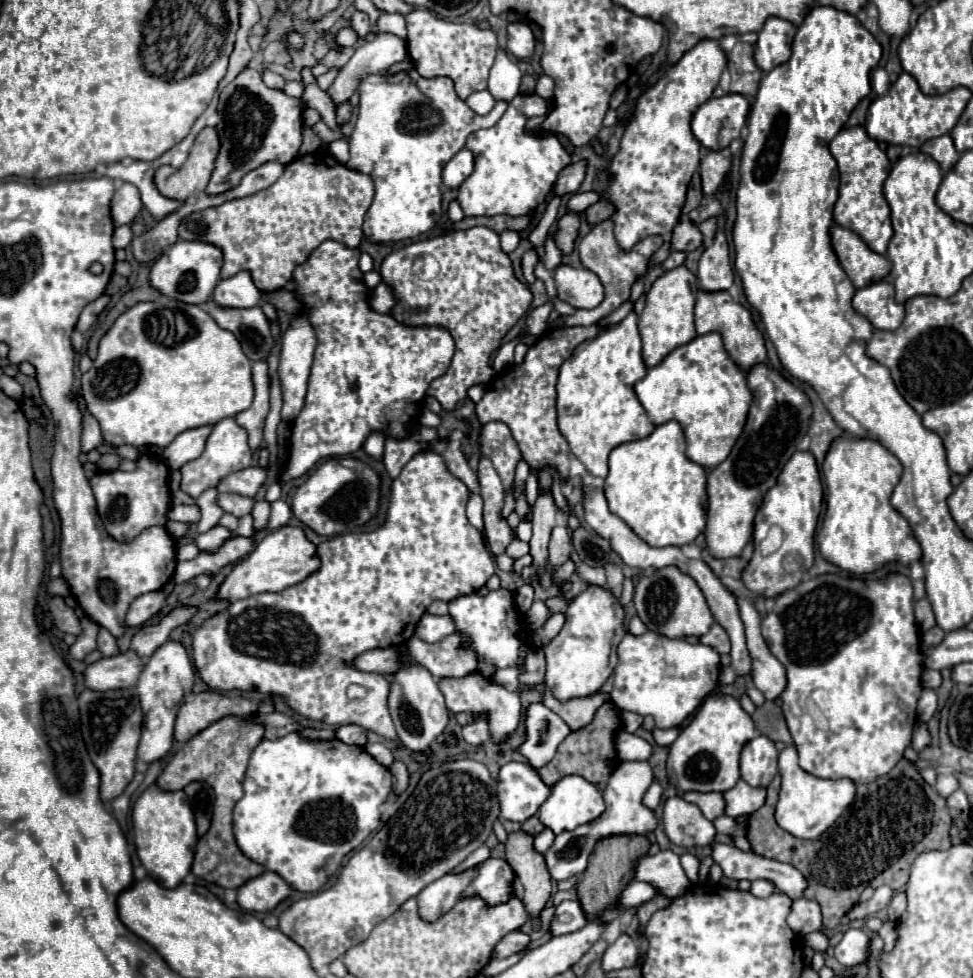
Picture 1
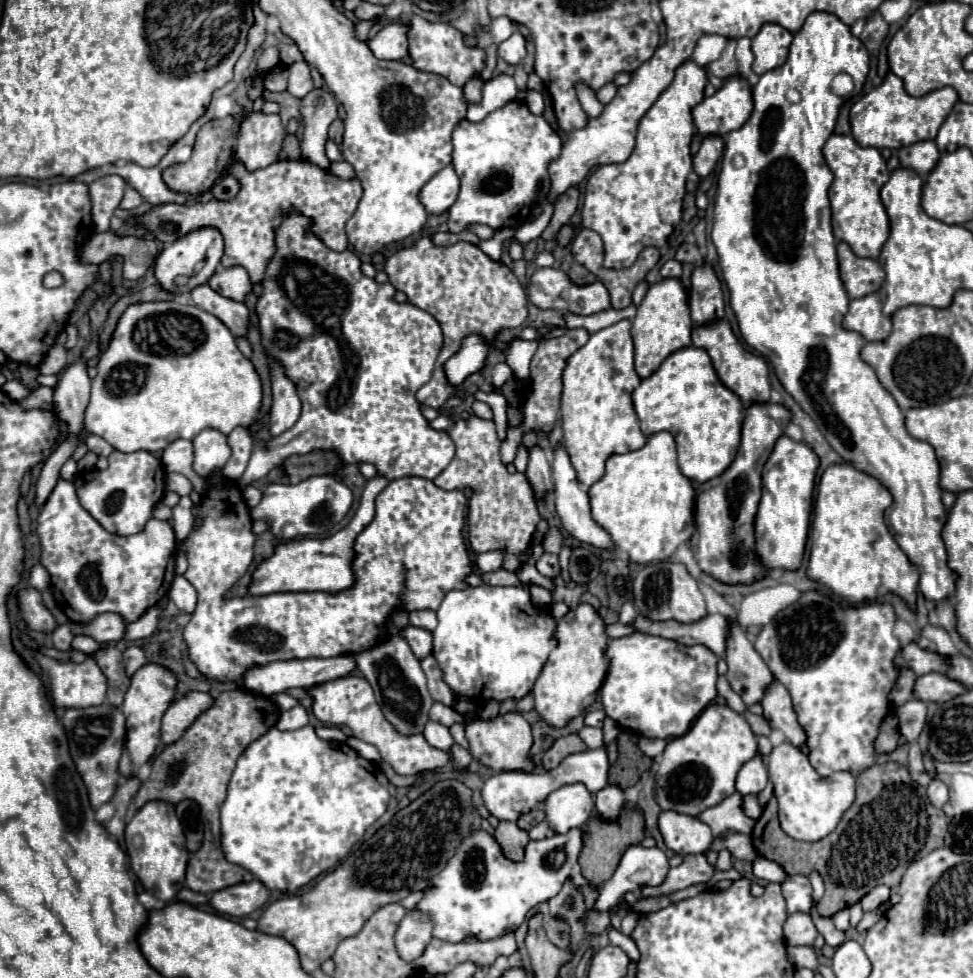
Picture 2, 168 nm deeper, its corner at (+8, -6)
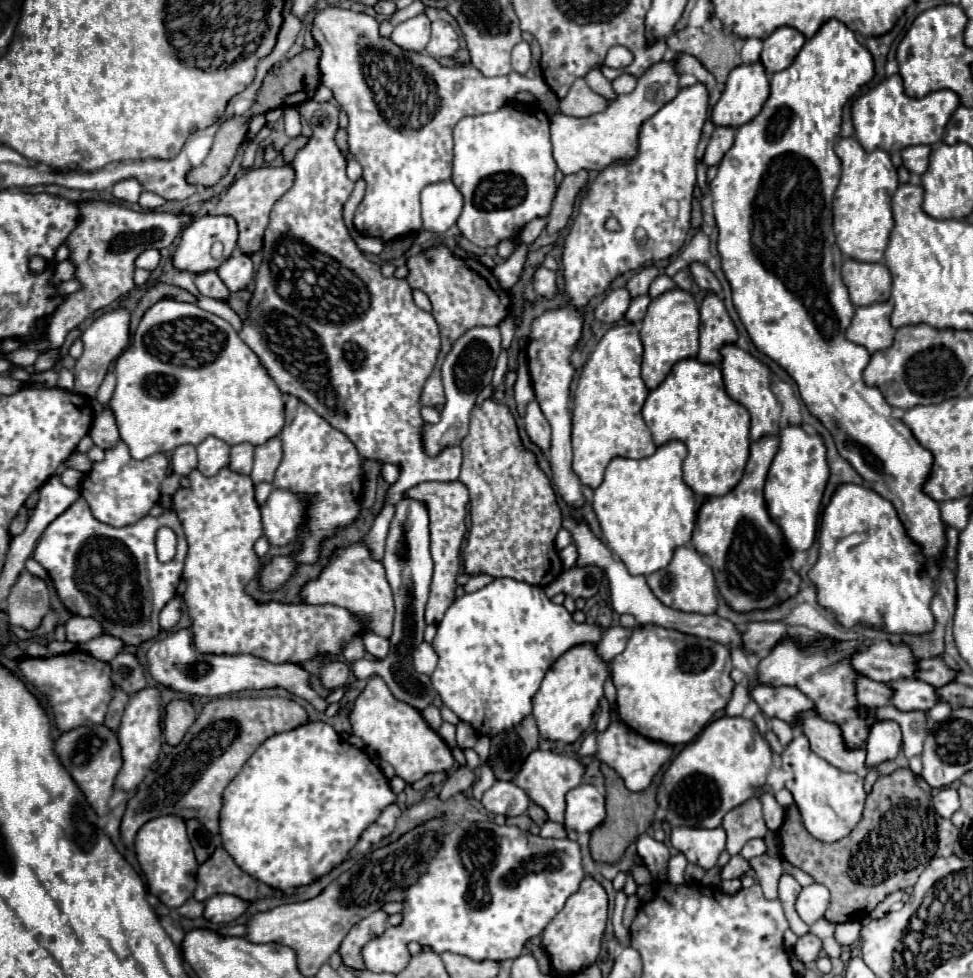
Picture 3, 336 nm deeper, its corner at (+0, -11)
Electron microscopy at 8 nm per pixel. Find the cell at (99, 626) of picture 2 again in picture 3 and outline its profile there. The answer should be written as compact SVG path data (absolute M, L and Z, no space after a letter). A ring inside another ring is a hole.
M71 616L65 622L65 632L67 632L67 640L69 642L73 642L73 644L85 644L85 642L101 636L103 634L103 628L93 618Z

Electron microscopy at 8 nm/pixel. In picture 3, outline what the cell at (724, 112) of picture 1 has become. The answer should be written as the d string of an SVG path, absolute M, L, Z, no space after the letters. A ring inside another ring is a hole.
M761 62L741 64L729 72L725 90L713 108L711 120L717 126L733 126L753 120L769 98L769 78Z

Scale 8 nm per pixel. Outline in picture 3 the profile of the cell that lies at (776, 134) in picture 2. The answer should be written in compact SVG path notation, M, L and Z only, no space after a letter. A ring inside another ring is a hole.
M829 20L825 22L819 32L809 38L805 42L805 46L801 48L801 52L797 54L797 58L793 60L793 64L777 74L773 74L771 78L771 94L769 94L769 100L763 104L763 110L753 118L749 120L747 124L739 126L737 128L737 134L735 134L735 144L727 150L727 154L723 156L721 164L719 164L719 170L717 170L717 176L711 180L711 196L713 196L713 212L715 212L715 222L717 222L717 232L719 232L719 238L717 238L717 250L719 250L719 258L721 258L721 268L731 284L731 290L733 290L733 304L739 312L739 318L743 322L743 326L747 328L753 344L757 346L759 352L767 354L771 360L775 360L799 386L799 394L807 406L807 410L817 416L823 426L833 434L833 440L837 444L837 450L839 454L863 476L865 484L875 490L877 494L881 494L885 500L889 500L903 526L907 528L907 534L921 546L925 558L927 558L927 564L929 566L935 566L941 550L945 548L945 526L943 526L943 520L941 520L941 512L939 512L939 506L933 498L929 498L921 488L931 472L931 466L933 466L933 454L925 448L921 448L921 444L917 444L915 436L909 432L909 428L895 416L893 408L885 402L883 394L875 388L875 386L867 386L863 382L863 370L865 366L869 364L869 352L853 342L849 342L845 338L845 330L847 326L851 324L851 318L853 318L853 312L855 312L855 306L851 304L849 300L849 294L847 294L847 288L841 280L841 264L843 264L843 256L841 256L841 250L837 248L837 242L835 242L835 234L833 234L833 228L831 228L831 204L833 204L833 194L837 190L837 184L839 184L839 178L841 178L841 160L837 158L835 150L833 150L833 142L837 140L839 136L839 130L841 130L841 108L843 104L861 88L865 86L869 80L873 78L873 58L871 54L867 52L865 46L861 46L855 38L855 34L839 20Z

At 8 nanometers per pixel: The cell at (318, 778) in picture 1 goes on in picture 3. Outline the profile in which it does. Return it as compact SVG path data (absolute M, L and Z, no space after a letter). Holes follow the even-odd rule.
M309 722L265 740L227 784L219 812L219 836L235 864L255 880L277 890L307 886L339 866L359 840L361 832L377 820L381 810L395 802L395 792L369 756L351 746L327 722Z

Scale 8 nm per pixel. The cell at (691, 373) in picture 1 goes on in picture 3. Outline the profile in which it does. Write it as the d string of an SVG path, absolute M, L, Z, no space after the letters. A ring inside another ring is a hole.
M695 358L681 360L669 376L649 392L643 420L657 446L681 440L689 454L683 464L683 480L697 496L725 496L743 476L749 458L749 412L725 392L721 368Z

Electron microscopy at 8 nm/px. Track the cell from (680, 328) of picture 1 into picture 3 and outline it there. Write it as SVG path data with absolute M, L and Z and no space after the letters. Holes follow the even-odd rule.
M669 290L651 300L647 314L641 322L641 342L643 342L643 368L641 376L649 390L657 388L675 362L685 358L695 358L699 350L699 308L693 296L685 290Z

